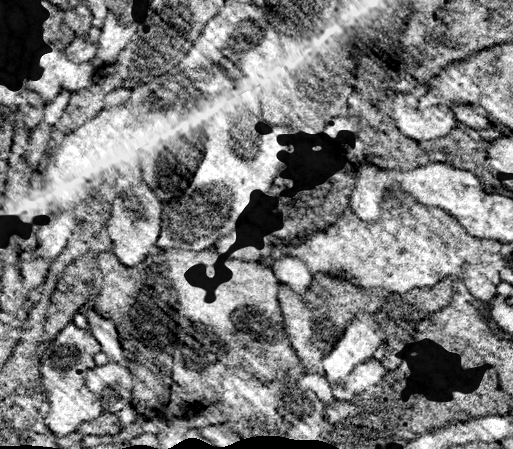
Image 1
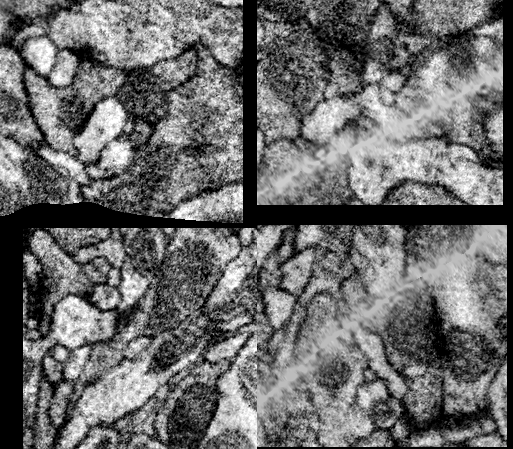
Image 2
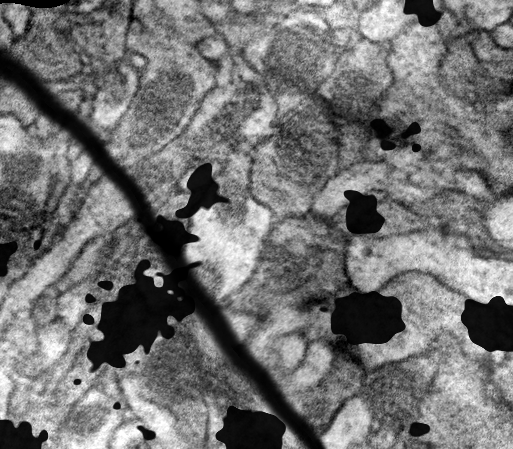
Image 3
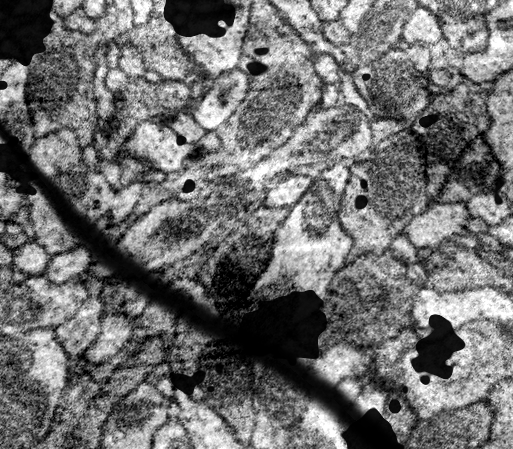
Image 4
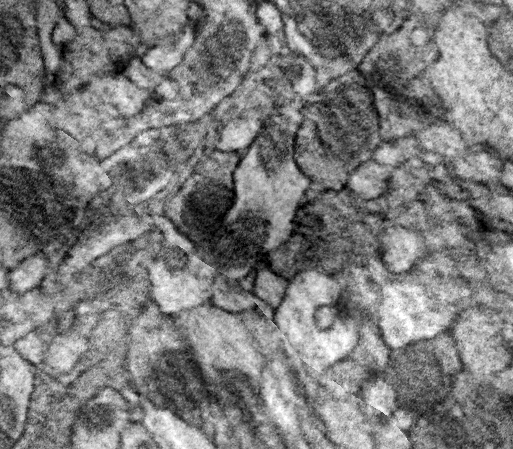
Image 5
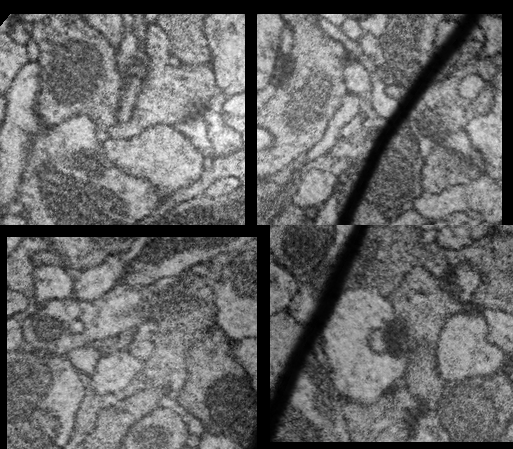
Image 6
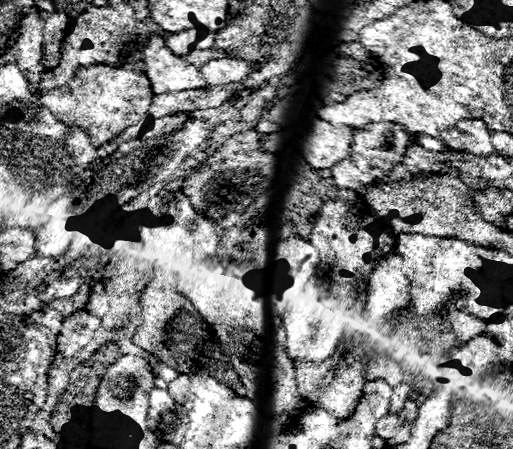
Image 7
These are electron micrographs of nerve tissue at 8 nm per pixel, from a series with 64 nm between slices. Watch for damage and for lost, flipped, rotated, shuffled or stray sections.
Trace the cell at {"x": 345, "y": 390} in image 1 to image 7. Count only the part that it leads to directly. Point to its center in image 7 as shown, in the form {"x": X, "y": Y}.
{"x": 395, "y": 427}

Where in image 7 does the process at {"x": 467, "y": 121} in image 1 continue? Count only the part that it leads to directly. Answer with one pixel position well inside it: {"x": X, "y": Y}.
{"x": 508, "y": 145}

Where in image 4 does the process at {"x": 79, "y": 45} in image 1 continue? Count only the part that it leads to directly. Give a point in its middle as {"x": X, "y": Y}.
{"x": 184, "y": 125}

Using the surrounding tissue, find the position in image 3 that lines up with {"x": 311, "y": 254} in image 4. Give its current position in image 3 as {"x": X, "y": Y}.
{"x": 232, "y": 229}

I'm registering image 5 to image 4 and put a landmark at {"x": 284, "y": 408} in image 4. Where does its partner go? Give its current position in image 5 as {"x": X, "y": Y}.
{"x": 243, "y": 414}

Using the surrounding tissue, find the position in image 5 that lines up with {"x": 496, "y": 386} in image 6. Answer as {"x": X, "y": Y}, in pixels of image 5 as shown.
{"x": 440, "y": 350}

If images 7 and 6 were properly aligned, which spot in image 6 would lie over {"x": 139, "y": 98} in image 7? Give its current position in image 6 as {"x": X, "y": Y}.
{"x": 196, "y": 161}

